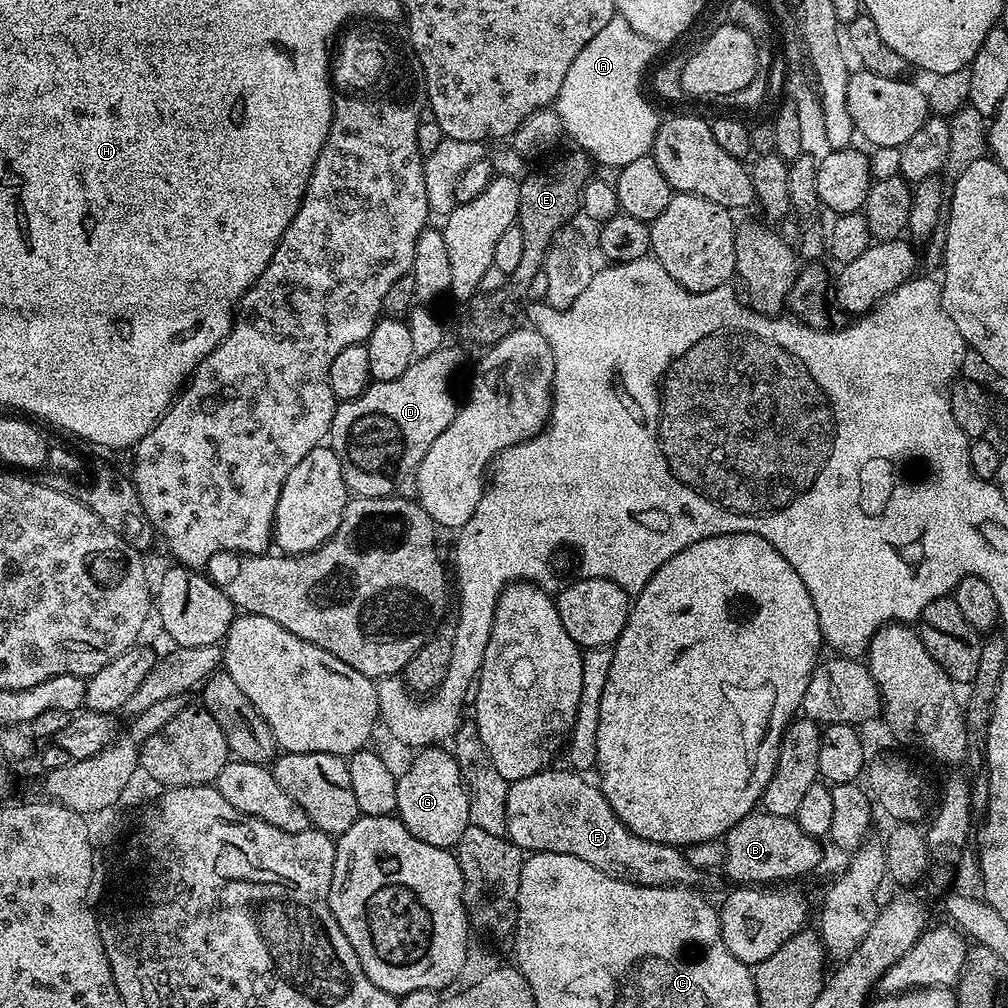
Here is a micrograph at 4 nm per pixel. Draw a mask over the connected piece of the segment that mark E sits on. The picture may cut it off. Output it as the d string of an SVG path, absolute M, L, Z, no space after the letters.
M572 150L569 156L553 162L549 168L520 180L520 201L516 219L522 230L522 258L514 271L508 273L508 280L499 290L480 292L467 301L464 317L460 320L460 336L468 344L491 346L512 331L516 311L528 300L530 281L544 271L544 259L553 238L569 223L572 215L580 212L580 199L586 182L593 179L593 161L587 152Z

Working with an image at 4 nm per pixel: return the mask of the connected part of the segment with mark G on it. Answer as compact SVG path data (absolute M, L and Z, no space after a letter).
M429 746L417 751L412 765L396 777L398 802L395 815L422 842L449 850L455 849L462 834L470 827L470 802L464 776L451 751Z

